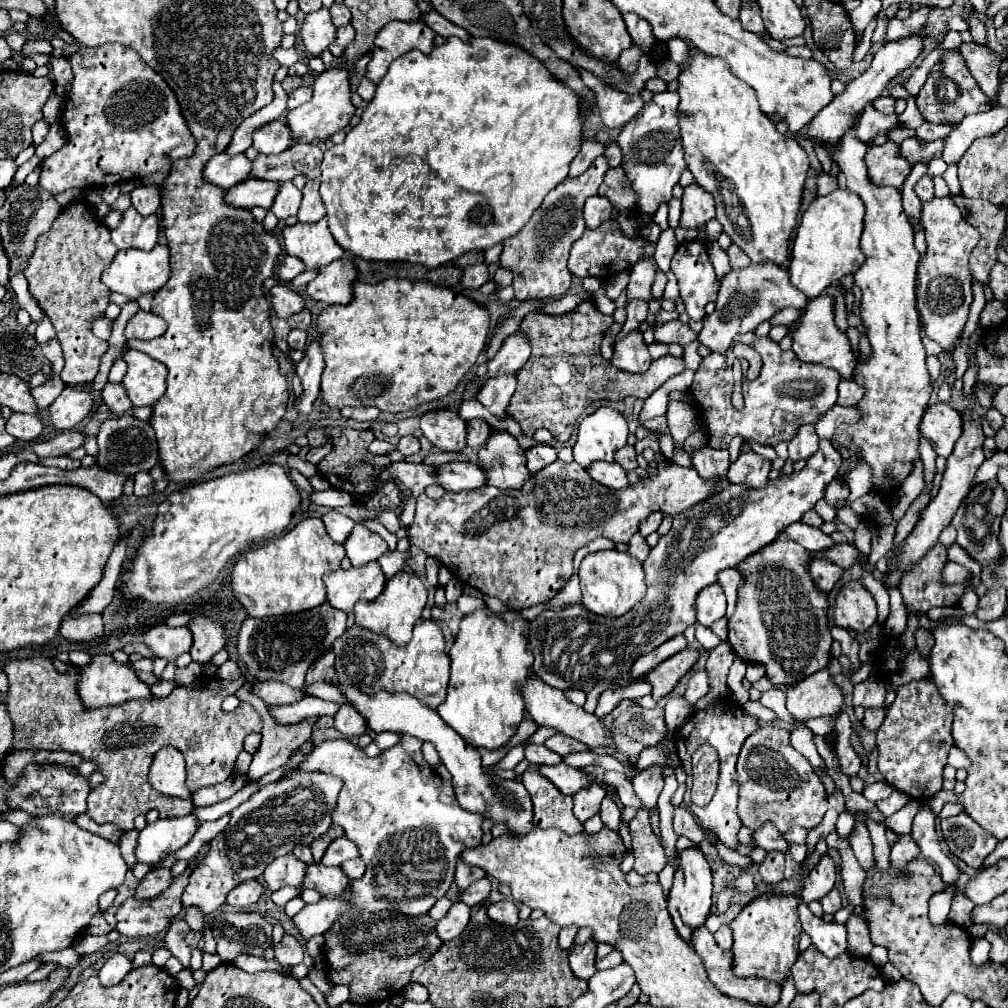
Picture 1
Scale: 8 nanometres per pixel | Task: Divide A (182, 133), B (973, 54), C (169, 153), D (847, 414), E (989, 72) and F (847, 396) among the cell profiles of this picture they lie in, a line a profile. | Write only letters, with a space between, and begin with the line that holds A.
A C
B E
D
F

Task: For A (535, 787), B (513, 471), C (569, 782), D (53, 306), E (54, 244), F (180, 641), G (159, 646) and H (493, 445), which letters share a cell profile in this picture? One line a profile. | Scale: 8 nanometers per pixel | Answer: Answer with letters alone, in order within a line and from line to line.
A
B H
C
D E
F G

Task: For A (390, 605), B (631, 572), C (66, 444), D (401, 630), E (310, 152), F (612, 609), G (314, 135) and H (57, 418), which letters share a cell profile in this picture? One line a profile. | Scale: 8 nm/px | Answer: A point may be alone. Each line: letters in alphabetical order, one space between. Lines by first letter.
A D
B F
C
E
G
H

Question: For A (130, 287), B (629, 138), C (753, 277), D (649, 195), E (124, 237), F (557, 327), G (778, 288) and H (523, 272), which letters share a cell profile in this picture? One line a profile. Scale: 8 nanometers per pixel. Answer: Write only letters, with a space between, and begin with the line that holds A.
A
B D
C G
E
F
H

